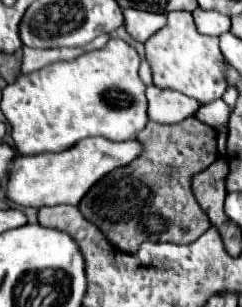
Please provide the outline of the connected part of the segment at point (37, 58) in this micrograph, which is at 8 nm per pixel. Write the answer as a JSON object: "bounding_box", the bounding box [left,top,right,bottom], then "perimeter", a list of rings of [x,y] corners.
{"bounding_box":[21,36,109,74],"perimeter":[[[99,36],[95,38],[91,44],[87,46],[79,46],[79,48],[49,48],[49,50],[35,50],[35,48],[27,48],[23,46],[23,64],[21,64],[21,72],[27,74],[27,72],[33,72],[33,70],[39,70],[47,64],[53,64],[53,62],[59,62],[59,60],[75,60],[77,56],[85,54],[85,52],[91,52],[91,50],[99,50],[107,44],[109,36]]]}

